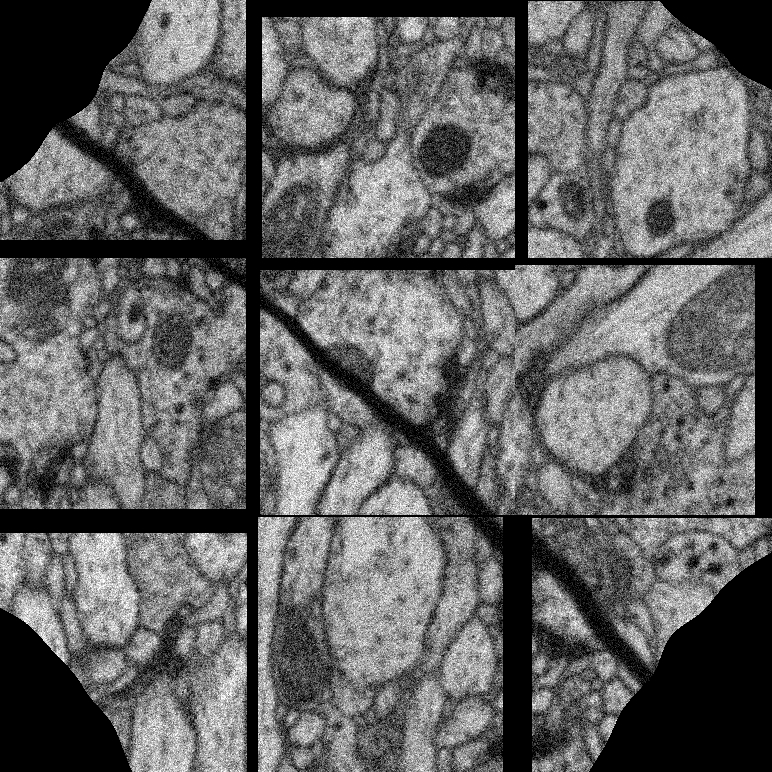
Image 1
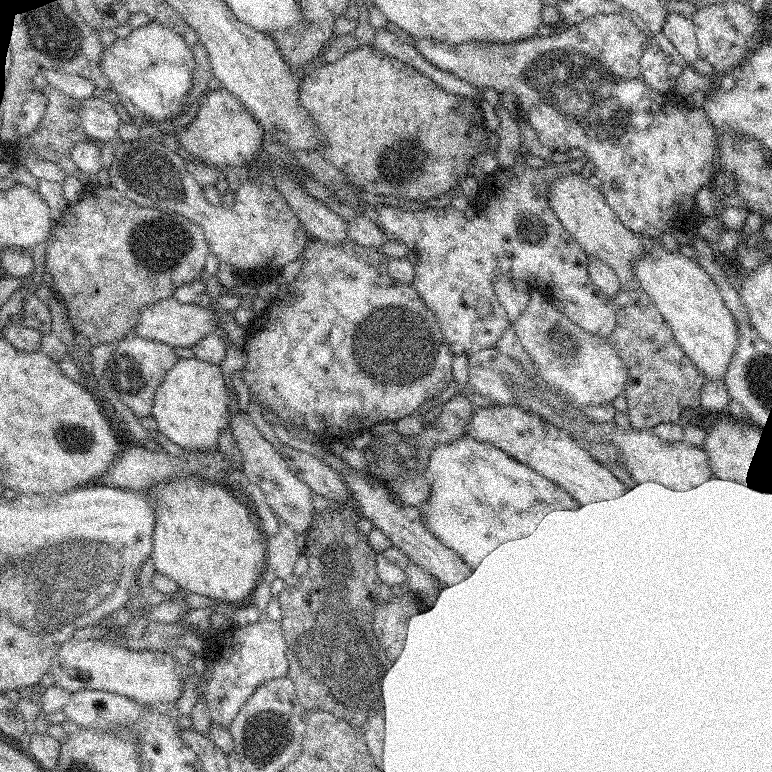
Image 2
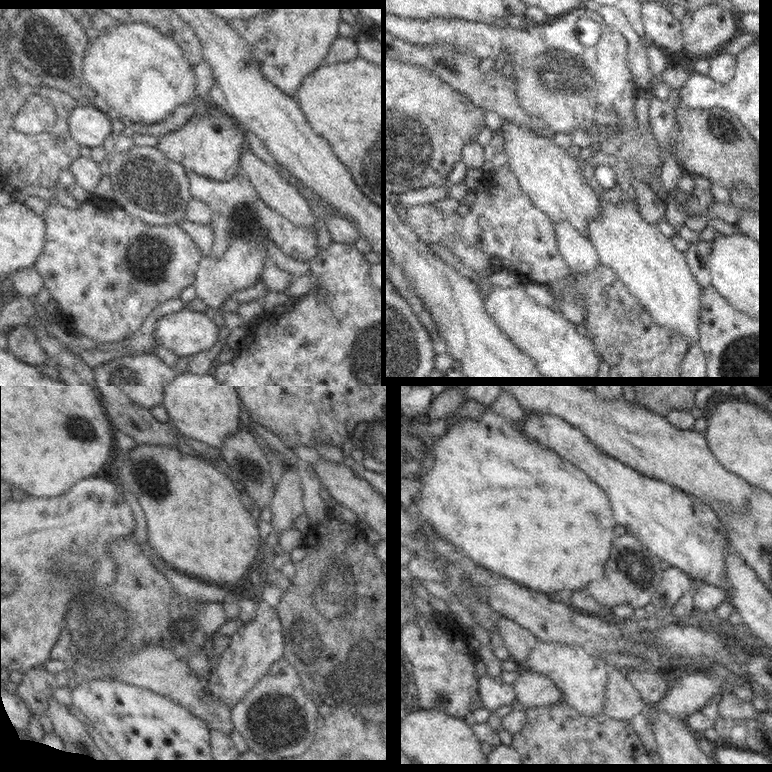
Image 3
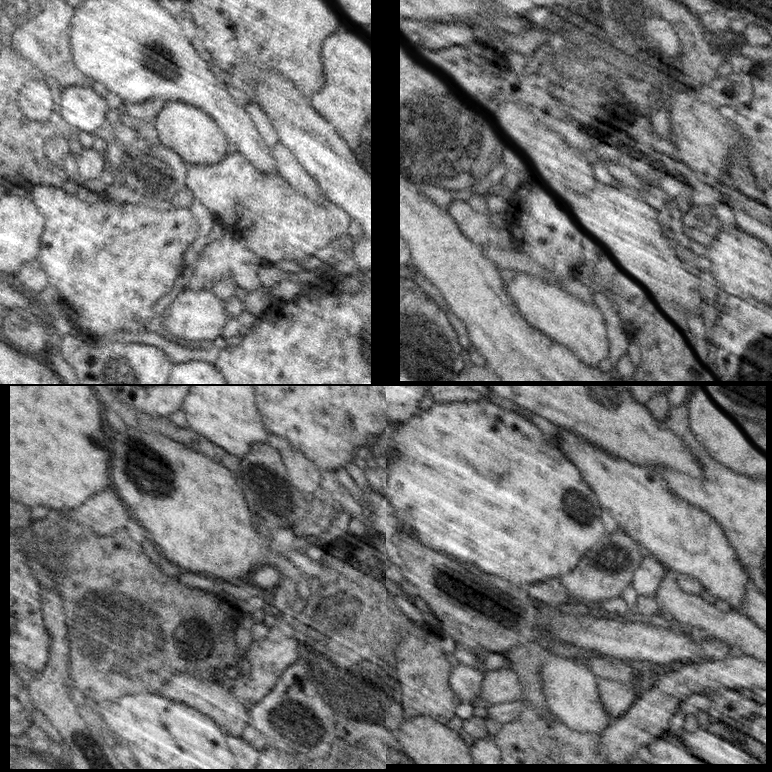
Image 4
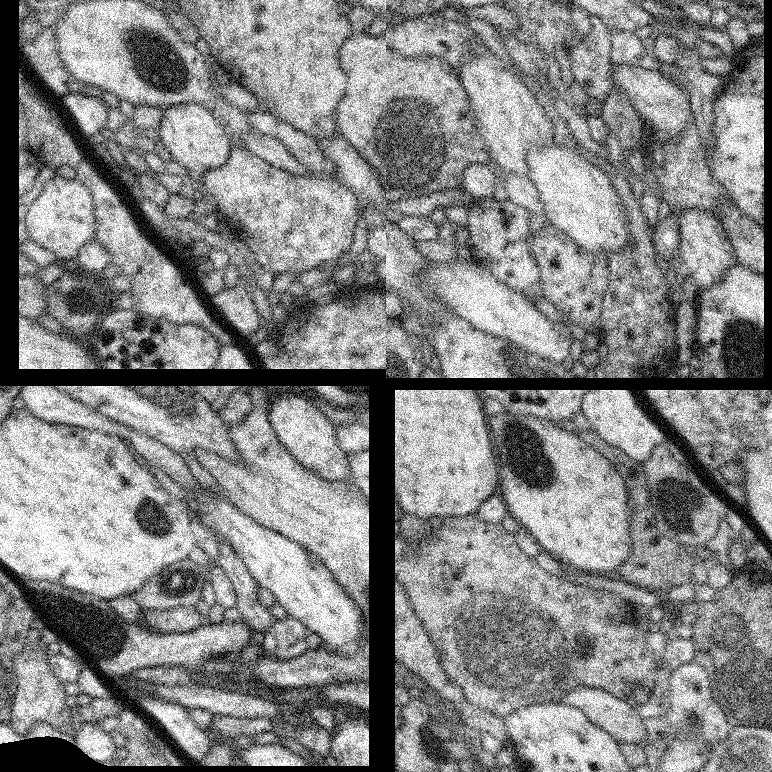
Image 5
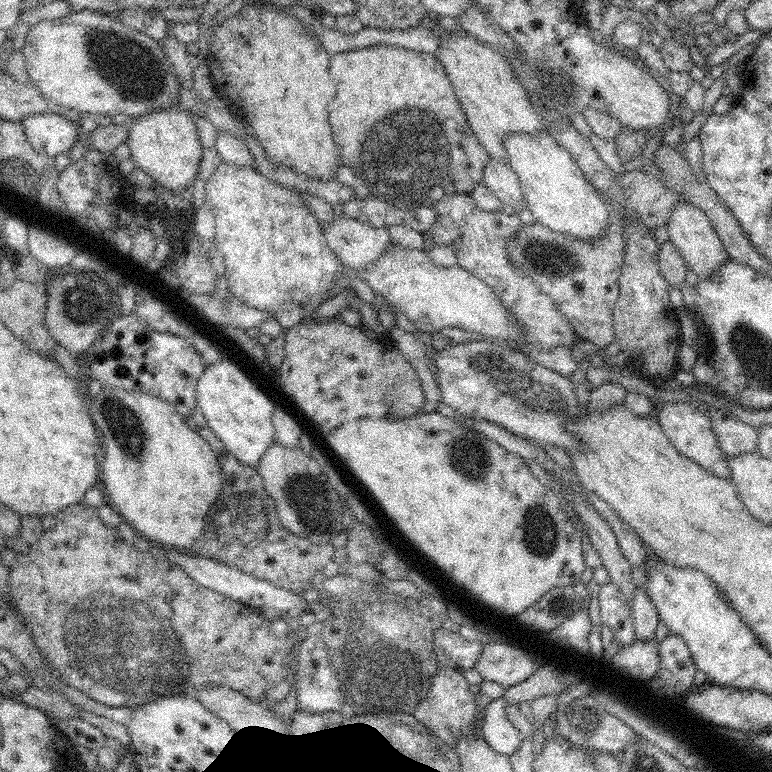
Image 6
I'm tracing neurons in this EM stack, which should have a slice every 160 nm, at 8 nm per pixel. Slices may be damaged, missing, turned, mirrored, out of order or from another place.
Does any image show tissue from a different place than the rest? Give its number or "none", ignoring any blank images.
none

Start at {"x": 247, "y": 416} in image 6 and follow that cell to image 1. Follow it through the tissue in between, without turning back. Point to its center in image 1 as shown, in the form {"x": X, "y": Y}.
{"x": 520, "y": 278}

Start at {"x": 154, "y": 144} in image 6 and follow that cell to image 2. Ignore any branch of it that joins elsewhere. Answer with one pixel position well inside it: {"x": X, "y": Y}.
{"x": 225, "y": 133}

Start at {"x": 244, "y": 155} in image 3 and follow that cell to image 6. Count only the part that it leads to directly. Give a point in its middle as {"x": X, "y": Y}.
{"x": 86, "y": 60}

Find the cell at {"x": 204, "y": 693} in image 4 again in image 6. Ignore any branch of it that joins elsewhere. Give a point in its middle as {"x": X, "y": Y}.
{"x": 250, "y": 719}

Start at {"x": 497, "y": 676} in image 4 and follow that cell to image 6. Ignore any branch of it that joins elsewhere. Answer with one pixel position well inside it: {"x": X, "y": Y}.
{"x": 504, "y": 666}

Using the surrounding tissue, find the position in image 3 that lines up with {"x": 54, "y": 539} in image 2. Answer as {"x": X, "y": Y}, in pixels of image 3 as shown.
{"x": 55, "y": 526}

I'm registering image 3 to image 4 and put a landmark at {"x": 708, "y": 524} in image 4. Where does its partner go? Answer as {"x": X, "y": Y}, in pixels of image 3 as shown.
{"x": 721, "y": 532}

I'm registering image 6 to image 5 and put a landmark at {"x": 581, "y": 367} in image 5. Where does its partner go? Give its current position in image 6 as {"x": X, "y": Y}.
{"x": 588, "y": 380}

